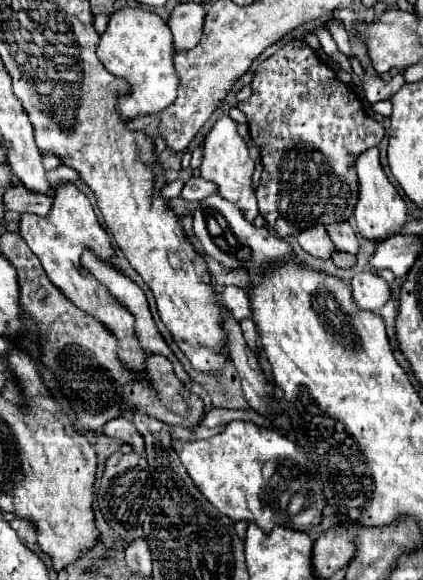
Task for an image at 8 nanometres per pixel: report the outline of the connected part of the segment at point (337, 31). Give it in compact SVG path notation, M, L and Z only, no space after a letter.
M333 18L333 20L327 20L325 26L329 26L329 32L331 32L331 36L335 38L339 50L341 50L345 56L353 56L353 50L351 50L351 44L349 44L349 36L347 36L347 30L343 28L343 22L339 22L339 20Z

